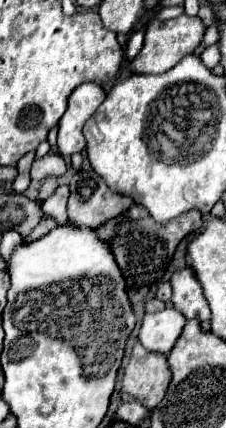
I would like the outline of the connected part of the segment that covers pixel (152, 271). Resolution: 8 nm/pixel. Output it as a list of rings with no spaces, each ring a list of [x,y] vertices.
[[[132,205],[126,213],[114,217],[112,221],[104,223],[98,227],[98,235],[110,245],[124,277],[126,277],[126,291],[130,297],[130,303],[136,305],[138,301],[148,299],[150,291],[154,285],[160,283],[174,251],[176,245],[192,231],[198,231],[202,227],[202,213],[190,211],[182,213],[182,217],[176,217],[174,221],[168,223],[156,223],[142,205]]]

